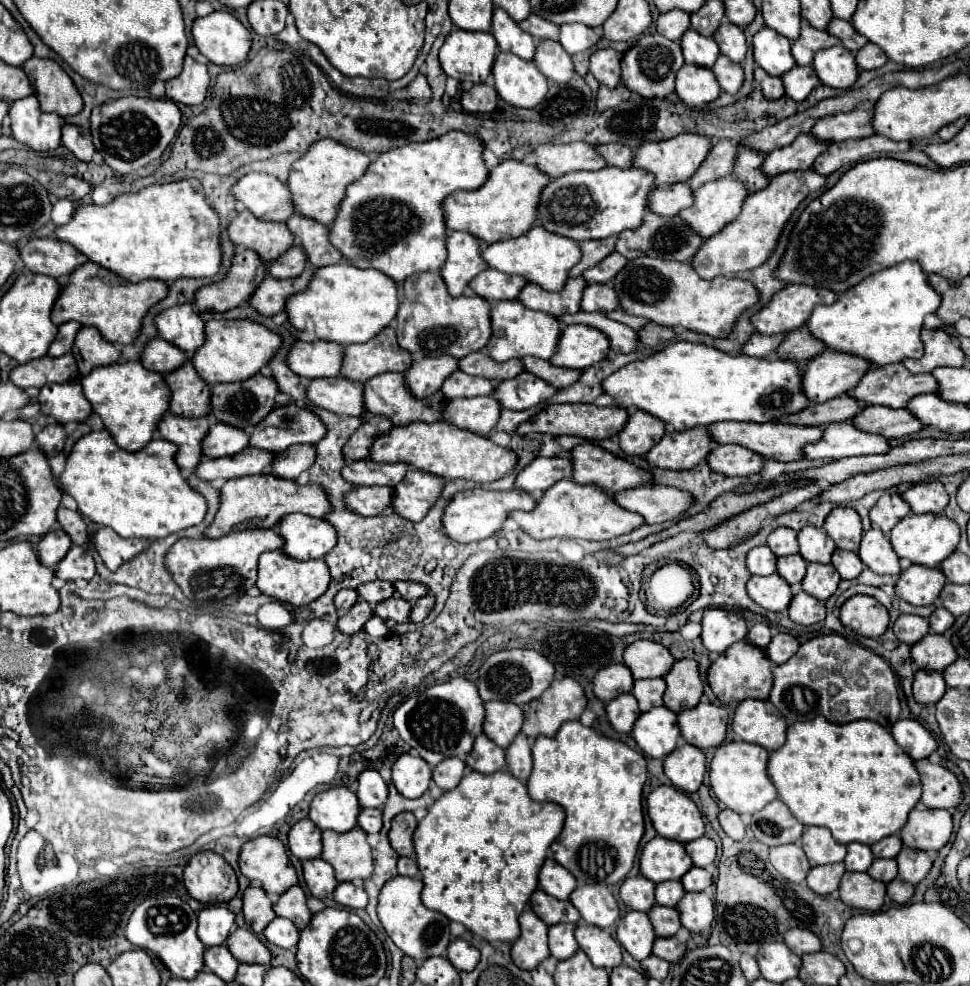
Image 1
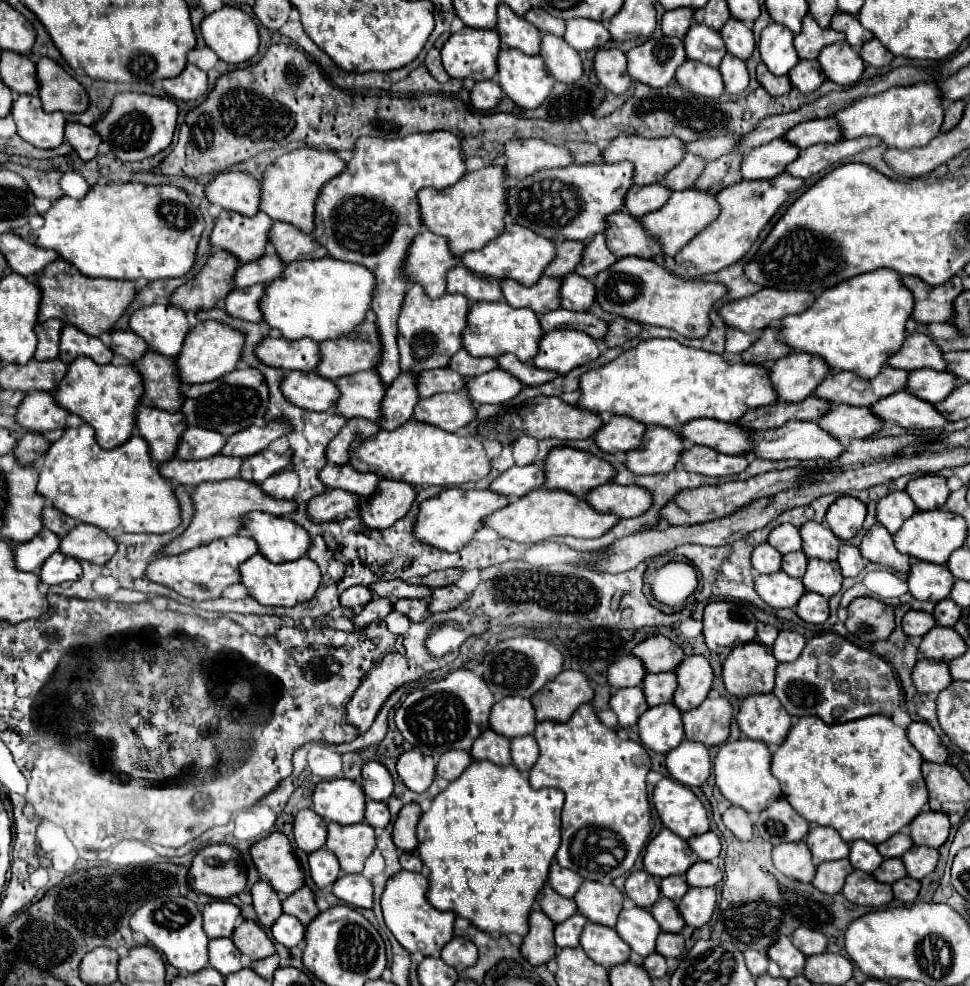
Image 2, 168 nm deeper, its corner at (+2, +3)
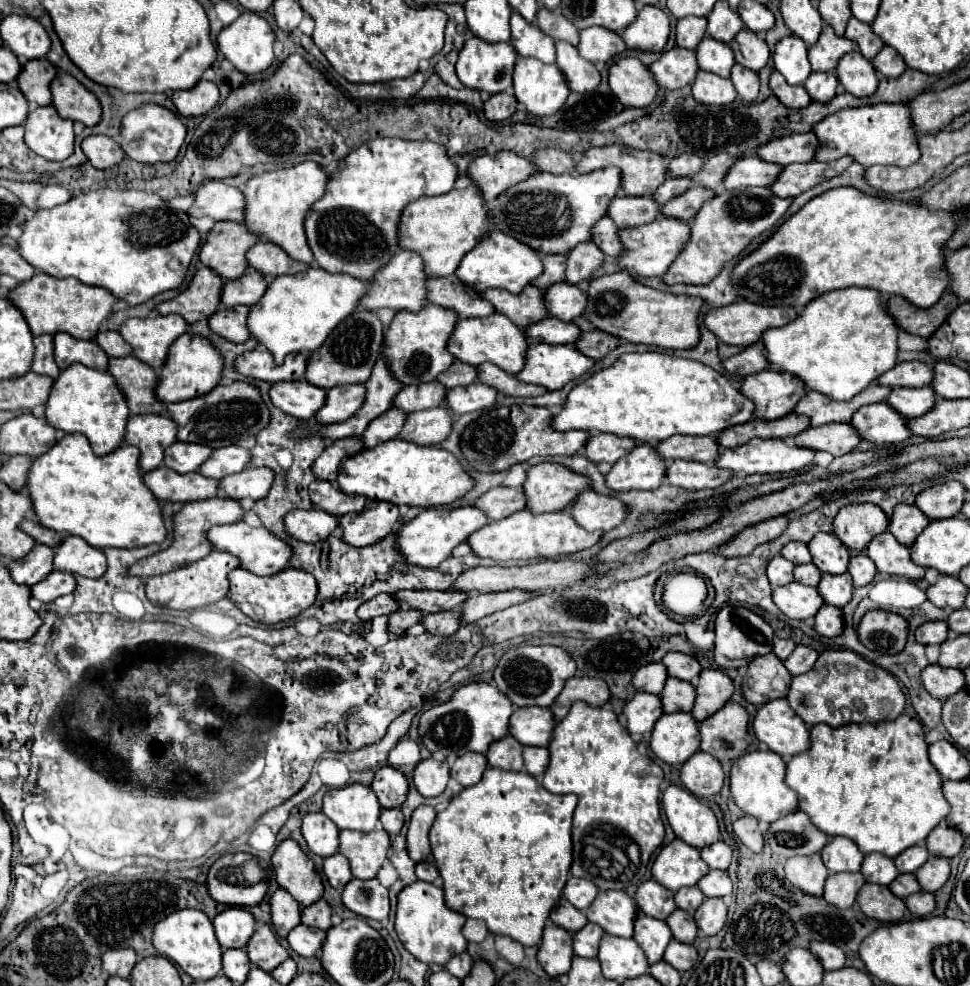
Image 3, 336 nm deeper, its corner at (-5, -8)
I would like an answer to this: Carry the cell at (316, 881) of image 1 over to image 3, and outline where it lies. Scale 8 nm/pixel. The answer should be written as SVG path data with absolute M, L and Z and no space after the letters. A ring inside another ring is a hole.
M336 853L332 857L326 857L324 859L324 875L326 875L328 883L332 887L336 887L336 889L346 885L352 879L350 861L344 855L340 855L340 853Z

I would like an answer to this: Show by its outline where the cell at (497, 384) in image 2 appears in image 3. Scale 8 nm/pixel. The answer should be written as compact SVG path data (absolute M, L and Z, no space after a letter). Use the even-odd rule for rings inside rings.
M472 383L468 387L446 389L444 403L452 415L464 415L470 411L492 407L496 401L496 395L498 395L496 389L482 383Z

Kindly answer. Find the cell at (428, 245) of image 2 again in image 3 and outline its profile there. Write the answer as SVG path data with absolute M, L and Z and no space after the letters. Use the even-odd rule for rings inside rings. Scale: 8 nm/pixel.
M402 249L384 267L380 267L380 271L374 273L370 283L366 283L368 291L360 299L360 305L364 309L370 309L370 311L372 309L382 309L382 307L388 307L388 309L394 309L394 311L402 311L402 309L420 311L426 303L424 283L426 283L426 277L424 277L424 265L422 265L420 255Z

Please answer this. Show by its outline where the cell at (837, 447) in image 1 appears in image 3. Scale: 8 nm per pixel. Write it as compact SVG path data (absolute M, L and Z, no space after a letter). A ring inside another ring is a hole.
M752 439L740 447L720 451L720 455L716 459L716 467L730 469L734 473L746 473L746 475L752 475L752 473L782 475L782 473L804 469L812 463L814 463L814 451L808 451L804 447L796 447L796 445L782 441L782 439Z

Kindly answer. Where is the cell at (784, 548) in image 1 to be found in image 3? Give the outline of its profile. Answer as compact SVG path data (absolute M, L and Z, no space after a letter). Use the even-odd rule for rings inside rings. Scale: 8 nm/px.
M800 541L788 543L788 545L782 549L782 557L786 557L788 561L792 561L794 565L810 563L810 551L808 551L808 545L806 545L806 543L800 543Z

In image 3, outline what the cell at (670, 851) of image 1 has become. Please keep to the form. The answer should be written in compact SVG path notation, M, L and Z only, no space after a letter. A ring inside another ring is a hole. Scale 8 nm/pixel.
M680 839L668 843L652 865L652 877L670 891L696 885L708 871L710 867L702 861L700 851Z

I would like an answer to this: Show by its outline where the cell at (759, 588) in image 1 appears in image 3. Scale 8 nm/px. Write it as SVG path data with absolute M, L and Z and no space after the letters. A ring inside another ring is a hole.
M796 581L784 587L776 587L772 599L778 609L790 619L810 619L824 605L824 599L816 587L806 587Z

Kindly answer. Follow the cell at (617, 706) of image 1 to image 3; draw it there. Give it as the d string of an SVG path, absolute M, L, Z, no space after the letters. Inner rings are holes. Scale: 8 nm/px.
M636 693L632 699L626 701L624 715L628 719L628 731L632 735L650 735L654 723L662 717L662 703L660 695L652 693Z

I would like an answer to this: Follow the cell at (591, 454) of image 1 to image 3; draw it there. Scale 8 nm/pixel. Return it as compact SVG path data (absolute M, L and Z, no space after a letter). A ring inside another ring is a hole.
M538 463L526 471L522 485L526 509L534 515L552 513L570 507L580 491L588 489L588 479L556 463Z

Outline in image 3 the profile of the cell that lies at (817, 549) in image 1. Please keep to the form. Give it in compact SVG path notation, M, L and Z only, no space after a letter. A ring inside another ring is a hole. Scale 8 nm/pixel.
M834 533L816 535L808 543L808 547L810 547L810 553L812 553L812 563L822 573L840 575L840 573L844 573L848 569L850 553Z

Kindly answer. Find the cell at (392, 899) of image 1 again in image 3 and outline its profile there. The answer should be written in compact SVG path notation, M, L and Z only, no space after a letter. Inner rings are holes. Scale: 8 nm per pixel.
M414 881L412 885L404 887L398 895L398 909L396 909L396 933L402 945L422 963L438 963L446 965L454 955L466 951L466 939L462 935L466 917L456 913L444 905L444 891L442 887L426 881Z

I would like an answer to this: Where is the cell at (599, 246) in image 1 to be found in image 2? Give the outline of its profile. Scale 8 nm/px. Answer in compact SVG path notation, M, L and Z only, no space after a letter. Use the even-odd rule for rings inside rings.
M565 240L557 244L557 260L553 260L553 264L549 266L549 270L545 270L545 274L555 278L563 278L571 274L581 262L583 250L585 250L585 242L579 240Z

